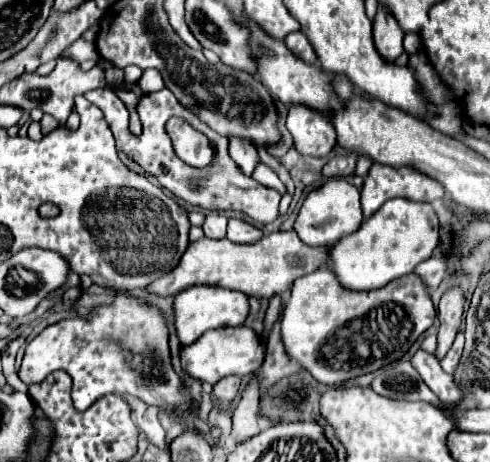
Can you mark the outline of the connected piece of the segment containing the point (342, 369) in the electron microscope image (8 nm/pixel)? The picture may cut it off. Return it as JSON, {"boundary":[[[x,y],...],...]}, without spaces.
{"boundary":[[[319,268],[293,282],[291,296],[283,306],[281,340],[287,356],[311,372],[317,382],[343,386],[347,380],[403,358],[433,320],[435,306],[415,274],[393,280],[385,288],[355,292],[337,284],[329,268]]]}

